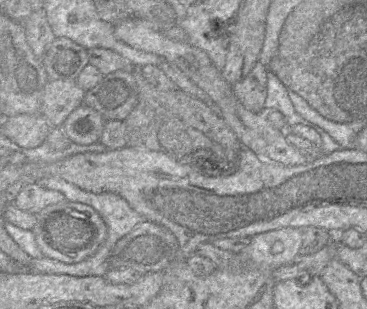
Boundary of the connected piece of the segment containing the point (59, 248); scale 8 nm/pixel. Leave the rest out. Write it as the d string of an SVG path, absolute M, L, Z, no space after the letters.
M68 200L48 205L37 213L32 231L44 257L69 264L81 262L93 255L107 237L107 225L95 209Z

